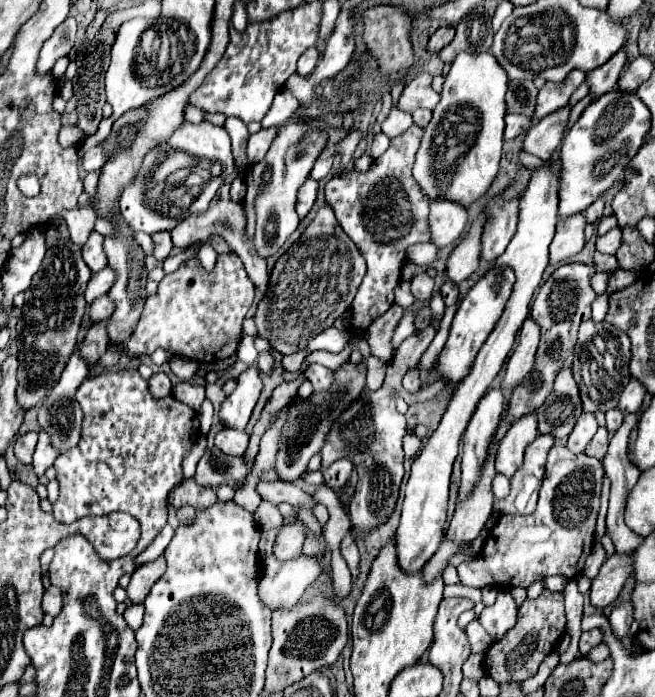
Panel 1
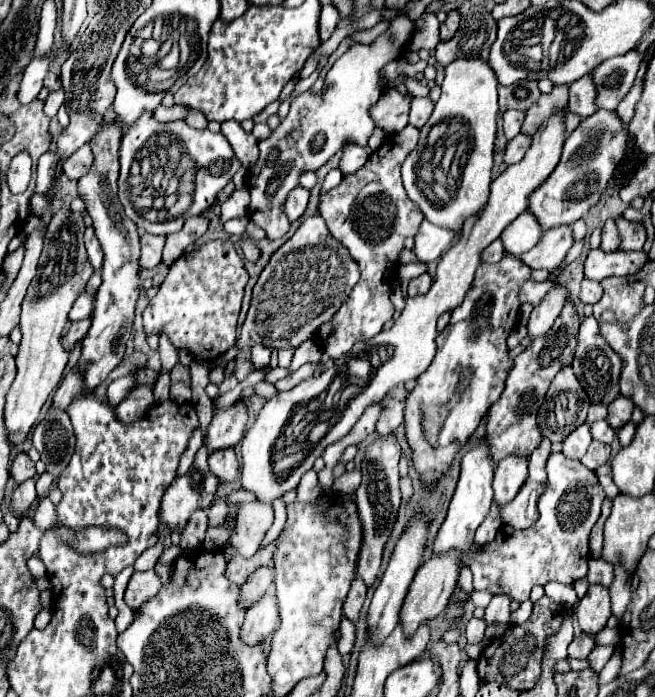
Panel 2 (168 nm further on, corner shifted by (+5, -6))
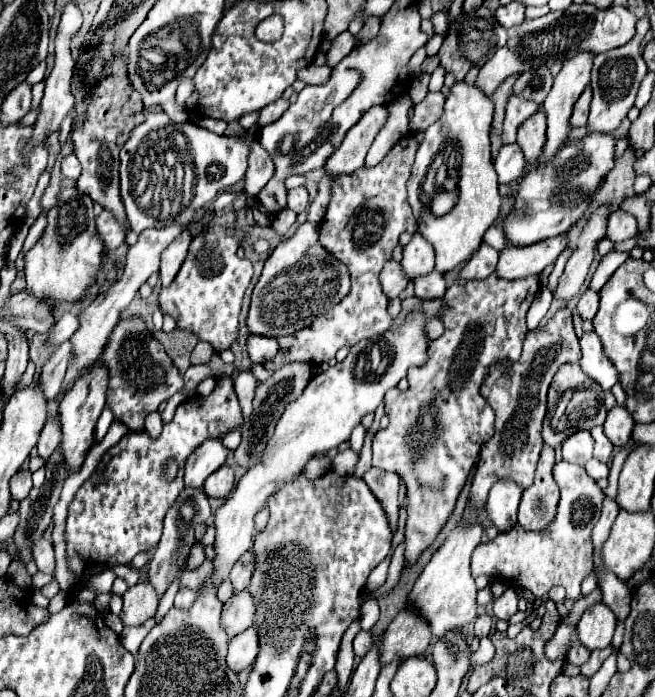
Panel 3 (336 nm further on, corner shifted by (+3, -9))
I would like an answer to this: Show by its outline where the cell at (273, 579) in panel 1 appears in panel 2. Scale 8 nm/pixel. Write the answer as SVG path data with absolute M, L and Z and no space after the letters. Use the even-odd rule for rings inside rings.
M267 591L265 599L259 599L259 603L247 611L239 637L245 645L251 647L259 645L277 629L277 623L279 623L279 615L277 615L275 591Z

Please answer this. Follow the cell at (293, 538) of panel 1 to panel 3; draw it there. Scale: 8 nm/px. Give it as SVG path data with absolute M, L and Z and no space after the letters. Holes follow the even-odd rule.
M241 590L241 592L233 594L223 606L221 620L223 620L223 626L229 634L229 638L247 630L255 622L255 602L251 598L251 592Z

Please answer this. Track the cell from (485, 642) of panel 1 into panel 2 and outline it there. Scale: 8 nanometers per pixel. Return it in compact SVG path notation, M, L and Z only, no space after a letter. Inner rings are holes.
M469 619L467 621L467 641L469 643L479 643L481 639L483 639L483 633L485 633L485 627L487 627L487 623L483 621L483 619Z

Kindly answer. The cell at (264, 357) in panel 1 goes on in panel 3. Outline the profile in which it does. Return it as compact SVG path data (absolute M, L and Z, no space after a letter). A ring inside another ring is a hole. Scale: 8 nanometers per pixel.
M251 334L249 340L247 340L247 352L249 352L251 362L265 364L267 360L271 360L277 354L277 350L279 350L279 346L277 346L275 338L265 338L265 336Z

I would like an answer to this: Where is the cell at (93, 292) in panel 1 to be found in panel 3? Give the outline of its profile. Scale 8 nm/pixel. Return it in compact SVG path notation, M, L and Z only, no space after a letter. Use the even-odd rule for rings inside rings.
M65 312L55 322L55 326L49 334L49 344L61 344L61 342L69 340L77 328L79 328L79 316L75 312Z

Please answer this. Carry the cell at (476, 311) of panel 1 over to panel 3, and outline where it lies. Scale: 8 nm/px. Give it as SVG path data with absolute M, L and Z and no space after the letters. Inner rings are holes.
M495 272L489 274L485 280L463 280L463 282L455 282L453 286L447 288L445 292L445 302L449 302L449 310L441 316L443 324L445 324L445 332L441 338L433 340L429 344L429 360L425 366L421 368L411 368L409 370L409 388L405 392L393 388L385 394L385 404L387 404L387 416L389 416L389 426L385 430L379 430L373 438L373 466L377 468L383 468L383 470L395 470L407 484L407 496L409 496L409 506L407 506L407 524L405 524L405 562L415 562L417 556L435 540L435 536L439 534L439 530L443 528L443 524L447 522L449 514L453 512L453 506L455 506L455 500L469 476L469 470L471 466L475 464L477 456L479 456L479 448L481 444L485 444L491 436L493 436L493 420L495 420L495 414L491 410L491 406L487 404L487 400L481 396L479 388L485 380L485 376L489 374L489 370L493 366L497 366L501 372L509 372L511 364L521 356L521 346L523 346L523 340L525 340L525 334L527 334L527 326L525 326L525 314L527 314L527 308L535 296L535 292L539 290L539 278L537 276L531 276L531 278L523 278L523 280L515 280L515 282L507 282L505 278L499 278Z

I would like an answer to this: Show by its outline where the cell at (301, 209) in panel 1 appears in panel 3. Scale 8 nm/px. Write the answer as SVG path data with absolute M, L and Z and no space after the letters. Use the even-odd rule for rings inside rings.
M293 188L287 192L287 208L291 208L295 214L301 214L309 204L307 188Z

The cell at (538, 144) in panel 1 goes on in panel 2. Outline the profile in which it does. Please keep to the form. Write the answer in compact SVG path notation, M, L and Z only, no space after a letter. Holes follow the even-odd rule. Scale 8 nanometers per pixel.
M519 133L515 139L511 139L511 141L507 143L505 157L503 157L505 165L513 165L513 163L521 161L523 155L525 155L525 151L529 149L529 143L531 143L531 137L529 137L529 135L521 135L521 133Z

